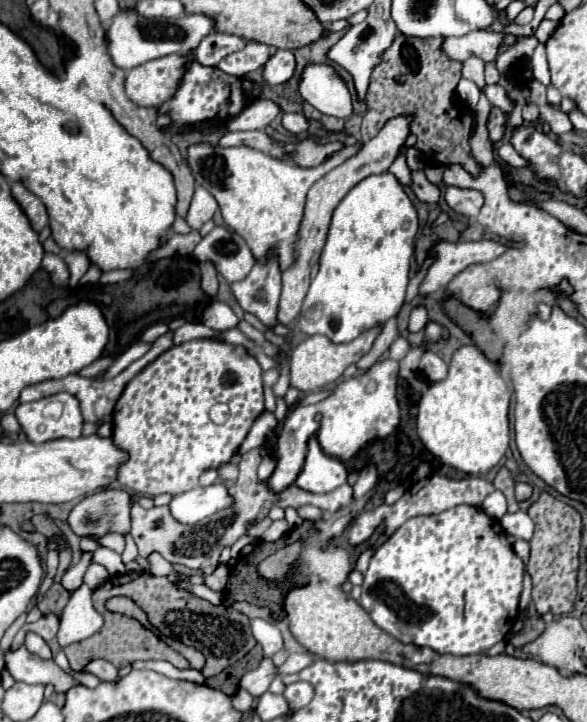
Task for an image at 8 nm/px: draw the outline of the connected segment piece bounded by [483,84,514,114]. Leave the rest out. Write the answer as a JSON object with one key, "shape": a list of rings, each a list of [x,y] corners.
{"shape":[[[499,84],[486,85],[483,89],[484,94],[493,106],[499,107],[505,113],[512,113],[514,105],[505,95],[505,88]]]}

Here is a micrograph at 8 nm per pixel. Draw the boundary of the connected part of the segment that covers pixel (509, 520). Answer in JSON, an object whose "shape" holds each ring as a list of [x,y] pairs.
{"shape":[[[516,511],[516,513],[506,513],[502,519],[500,519],[502,527],[506,533],[514,535],[514,537],[520,537],[520,539],[530,539],[532,533],[534,533],[534,521],[528,517],[528,513],[524,511]]]}

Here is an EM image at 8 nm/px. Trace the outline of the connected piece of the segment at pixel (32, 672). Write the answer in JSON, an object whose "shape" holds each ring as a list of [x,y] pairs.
{"shape":[[[24,645],[18,649],[8,649],[4,653],[4,663],[10,675],[22,683],[52,683],[58,693],[66,693],[78,681],[66,675],[54,661],[44,661],[30,653]]]}

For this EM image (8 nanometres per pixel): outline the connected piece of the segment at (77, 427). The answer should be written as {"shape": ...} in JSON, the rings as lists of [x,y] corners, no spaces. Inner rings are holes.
{"shape":[[[58,393],[52,397],[44,397],[32,403],[20,403],[16,409],[18,423],[32,443],[46,443],[60,437],[76,439],[82,435],[84,417],[78,405],[78,399],[70,393]],[[58,399],[63,404],[62,417],[54,418],[43,415],[43,409],[48,401]]]}

